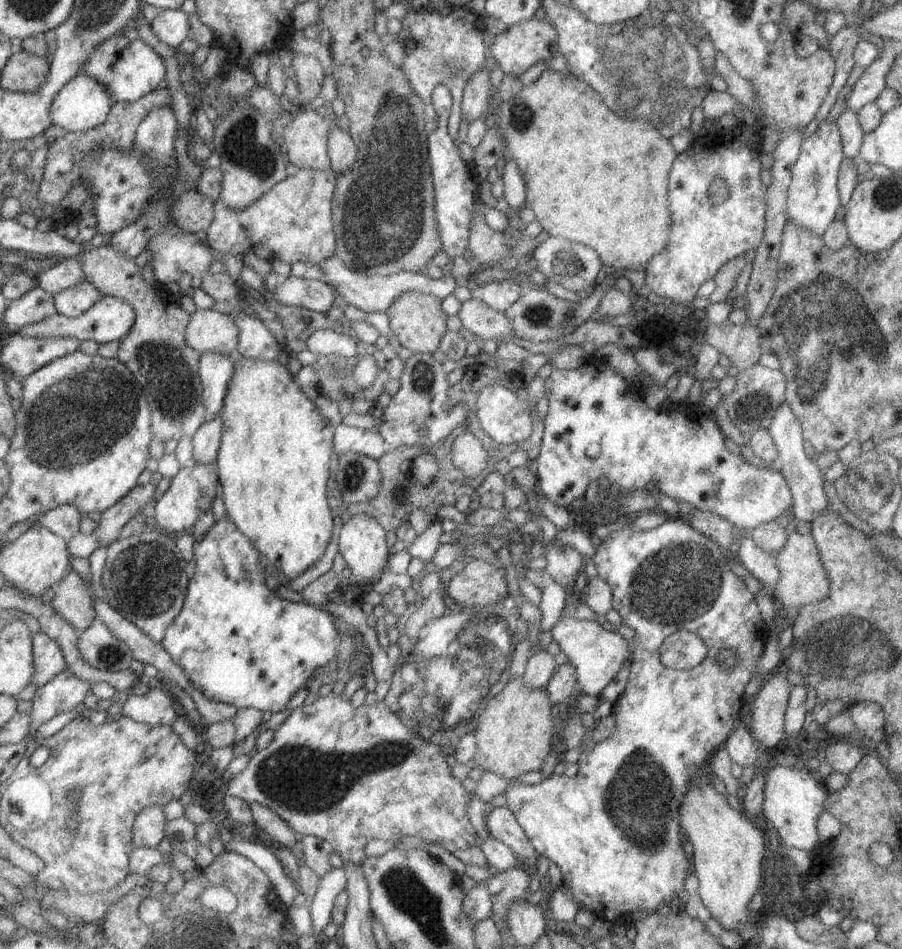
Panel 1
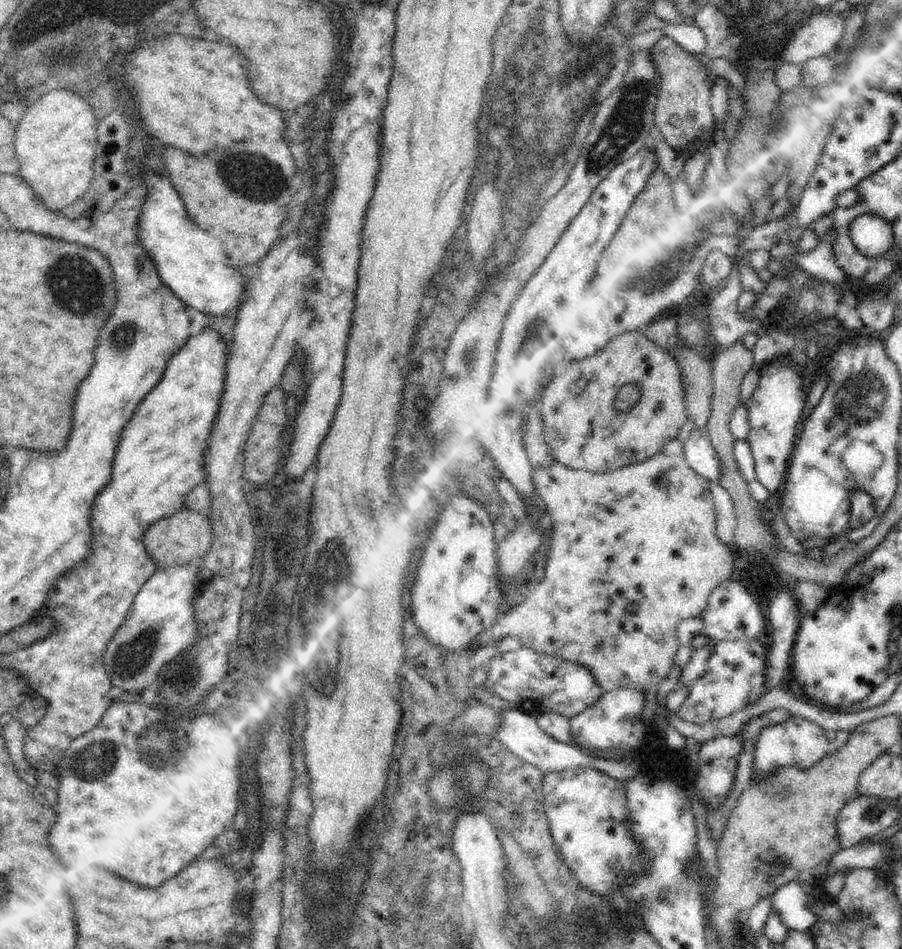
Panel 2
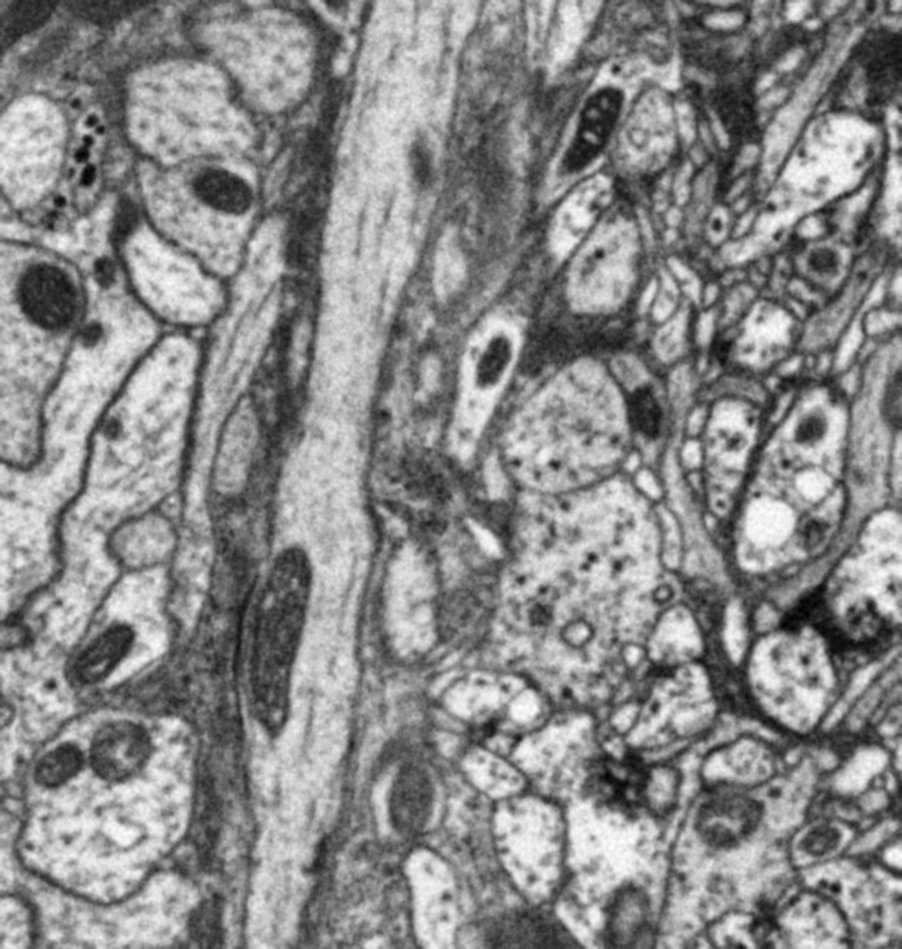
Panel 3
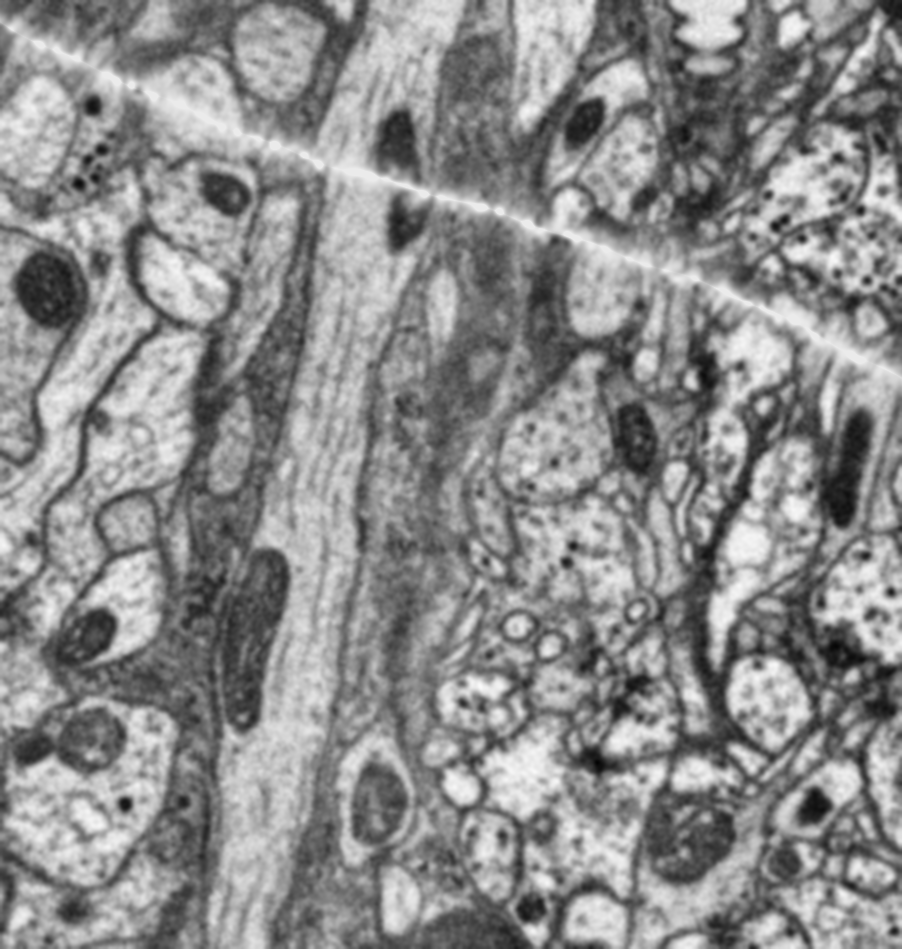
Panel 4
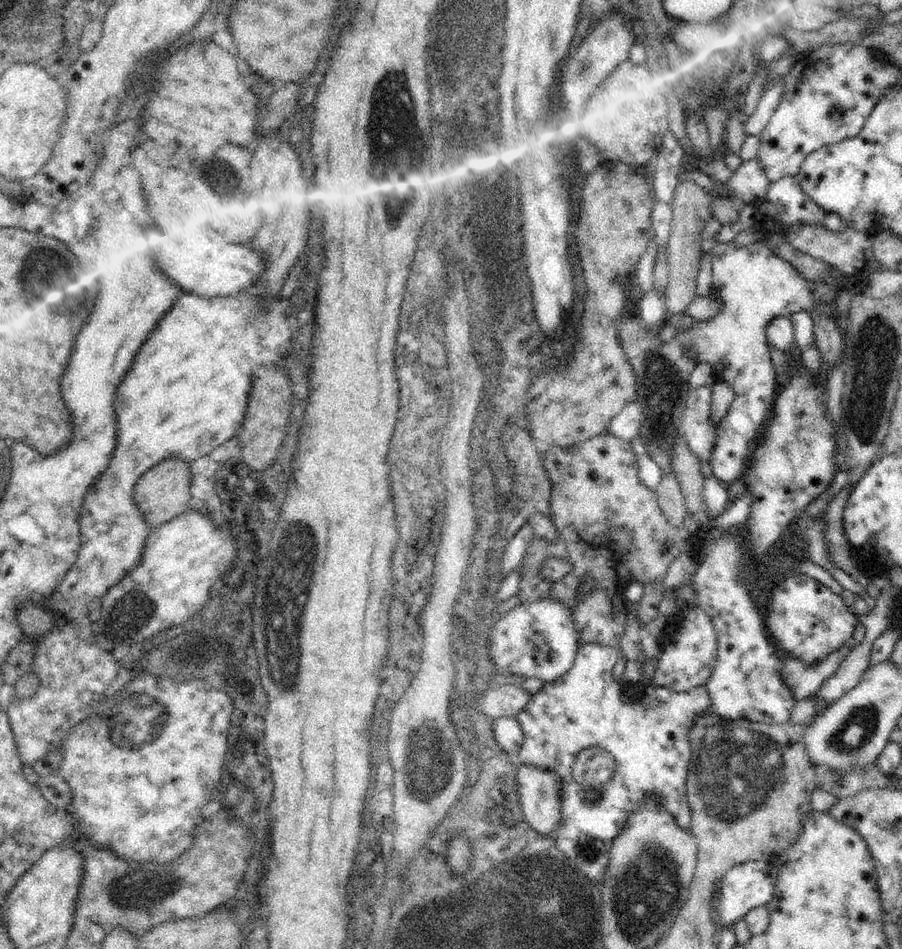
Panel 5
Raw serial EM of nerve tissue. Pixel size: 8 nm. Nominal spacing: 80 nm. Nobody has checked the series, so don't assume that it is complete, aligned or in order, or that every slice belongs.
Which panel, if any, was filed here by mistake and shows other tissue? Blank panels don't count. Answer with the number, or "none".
1

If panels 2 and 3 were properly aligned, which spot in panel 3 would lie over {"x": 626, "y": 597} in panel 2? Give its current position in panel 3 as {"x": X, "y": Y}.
{"x": 575, "y": 623}

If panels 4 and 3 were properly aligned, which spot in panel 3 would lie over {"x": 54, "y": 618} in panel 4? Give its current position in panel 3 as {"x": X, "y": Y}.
{"x": 79, "y": 629}

